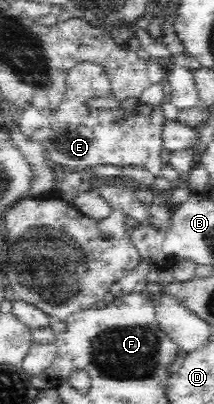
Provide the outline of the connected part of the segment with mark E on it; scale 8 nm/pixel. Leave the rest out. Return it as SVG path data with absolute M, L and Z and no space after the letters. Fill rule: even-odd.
M81 63L73 67L67 75L67 102L57 112L27 107L21 112L19 124L26 135L39 141L47 151L46 160L52 165L63 165L70 172L89 171L96 165L118 165L118 167L141 167L154 177L160 175L164 162L160 160L162 149L162 127L166 122L159 106L139 106L139 111L130 108L92 108L85 105L90 97L102 97L108 93L108 78L102 67L93 63Z

